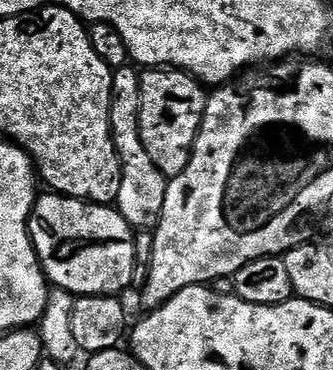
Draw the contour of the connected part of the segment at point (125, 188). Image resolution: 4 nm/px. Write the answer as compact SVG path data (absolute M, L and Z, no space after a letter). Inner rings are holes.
M131 65L114 68L111 76L109 121L113 145L117 149L121 169L121 189L117 193L115 203L121 217L125 217L125 221L132 229L151 231L159 223L161 209L165 209L165 193L169 180L161 173L161 169L157 169L157 165L153 165L153 157L145 153L145 145L141 141L139 128L141 81L139 77L140 72Z

